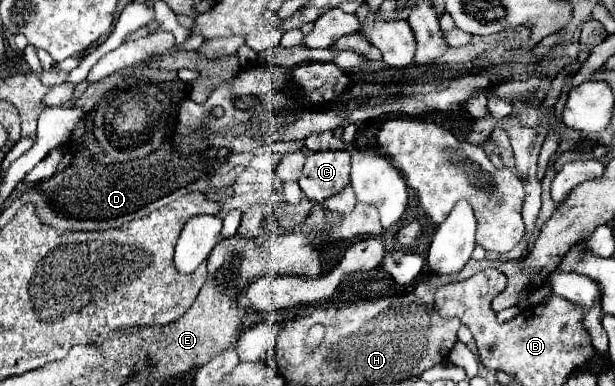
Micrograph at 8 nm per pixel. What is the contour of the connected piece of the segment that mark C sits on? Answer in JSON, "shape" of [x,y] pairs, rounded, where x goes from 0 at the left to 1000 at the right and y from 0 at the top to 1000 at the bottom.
{"shape":[[[501,391],[485,479],[507,521],[527,521],[569,474],[569,391]]]}

